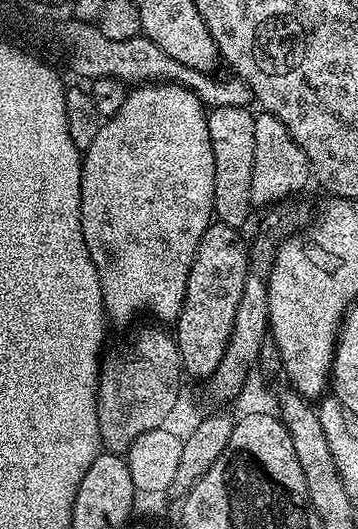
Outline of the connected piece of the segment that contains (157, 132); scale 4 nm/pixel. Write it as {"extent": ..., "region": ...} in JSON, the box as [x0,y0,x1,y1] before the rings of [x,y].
{"extent":[80,83,214,322],"region":[[[143,83],[131,88],[124,99],[124,107],[116,111],[116,115],[105,118],[101,122],[91,146],[84,150],[82,159],[82,182],[80,183],[80,227],[84,235],[86,250],[90,253],[92,263],[98,272],[102,288],[102,307],[111,322],[130,321],[137,309],[147,309],[154,317],[162,321],[177,322],[190,268],[196,255],[196,247],[200,247],[200,239],[204,231],[212,223],[214,217],[214,160],[212,159],[212,139],[208,139],[208,123],[206,122],[207,106],[191,89],[173,83]]]}

